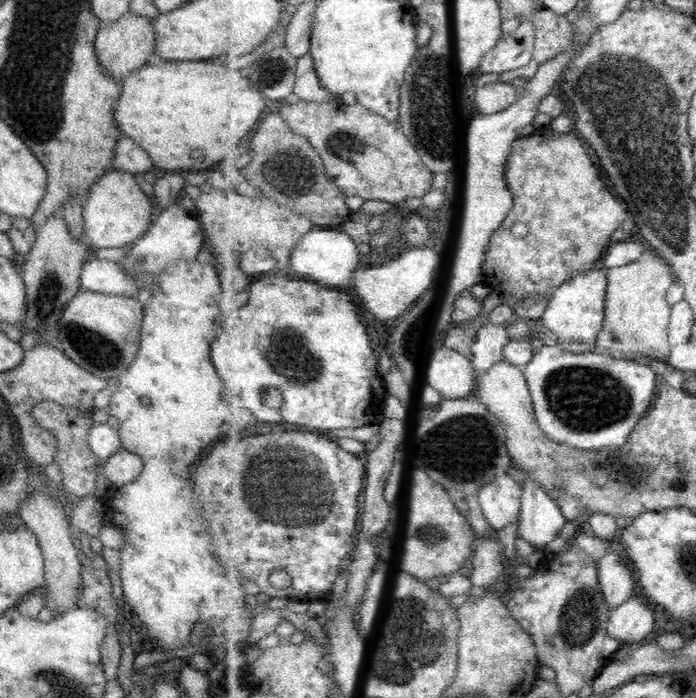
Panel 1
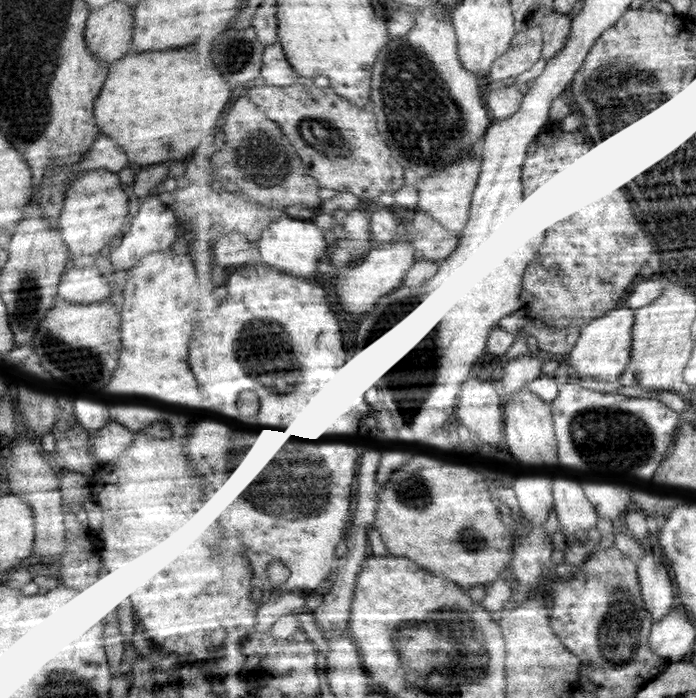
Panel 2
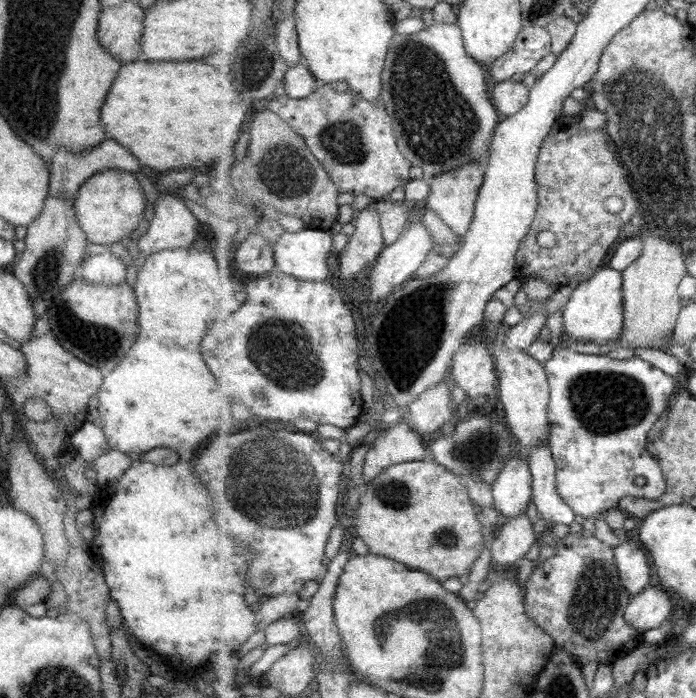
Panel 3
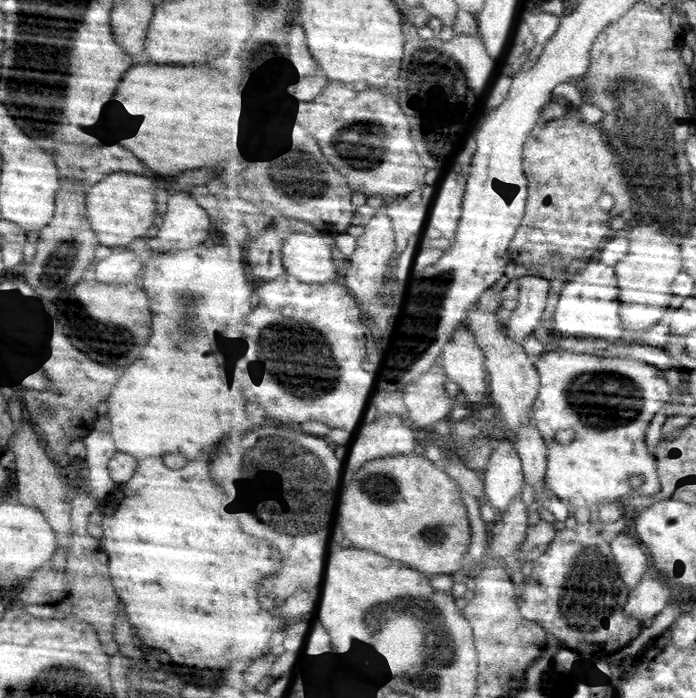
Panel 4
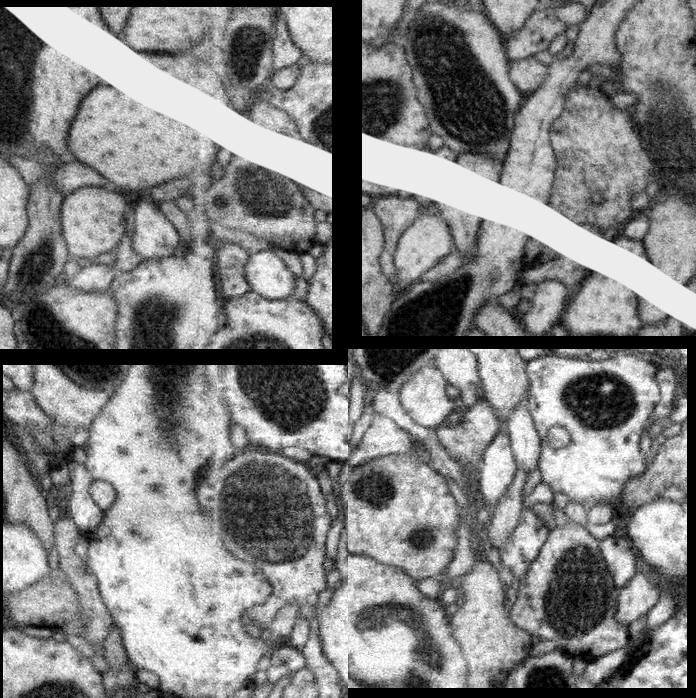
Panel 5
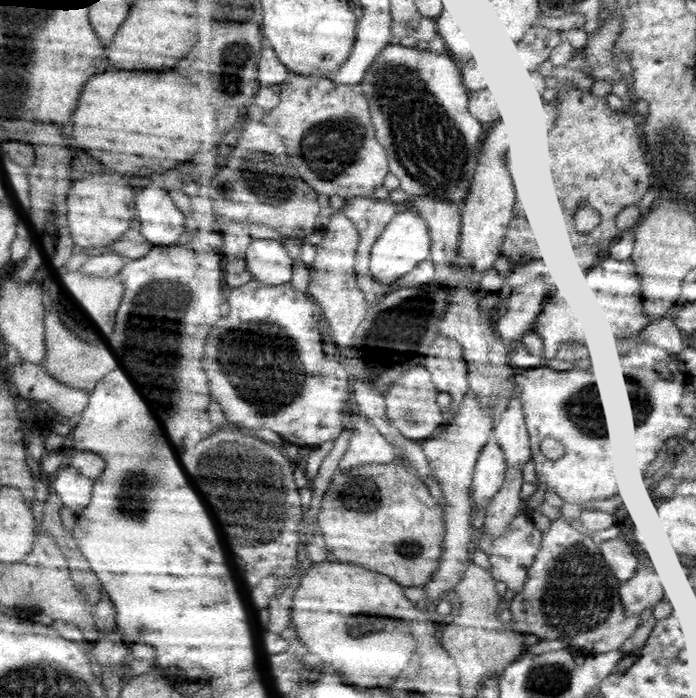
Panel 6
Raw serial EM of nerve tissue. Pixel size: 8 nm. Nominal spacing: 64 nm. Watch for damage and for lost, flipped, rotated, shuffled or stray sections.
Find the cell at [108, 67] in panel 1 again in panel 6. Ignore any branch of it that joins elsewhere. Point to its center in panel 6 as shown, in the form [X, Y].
[108, 10]

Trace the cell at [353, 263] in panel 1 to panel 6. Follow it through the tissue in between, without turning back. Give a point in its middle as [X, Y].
[269, 262]

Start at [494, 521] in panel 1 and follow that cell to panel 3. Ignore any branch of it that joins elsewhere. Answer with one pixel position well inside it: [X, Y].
[513, 492]

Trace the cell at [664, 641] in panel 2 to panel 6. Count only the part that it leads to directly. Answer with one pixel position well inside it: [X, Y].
[646, 589]

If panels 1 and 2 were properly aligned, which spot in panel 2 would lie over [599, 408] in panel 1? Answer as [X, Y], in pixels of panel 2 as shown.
[618, 449]

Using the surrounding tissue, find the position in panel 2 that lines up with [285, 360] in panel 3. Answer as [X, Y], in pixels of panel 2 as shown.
[271, 362]

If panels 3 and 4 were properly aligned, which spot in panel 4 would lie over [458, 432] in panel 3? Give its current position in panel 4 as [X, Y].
[448, 428]

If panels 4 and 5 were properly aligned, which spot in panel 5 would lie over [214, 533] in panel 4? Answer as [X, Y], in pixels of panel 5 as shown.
[198, 559]

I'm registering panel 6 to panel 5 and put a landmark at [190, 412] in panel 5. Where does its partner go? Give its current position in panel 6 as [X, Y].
[169, 391]

